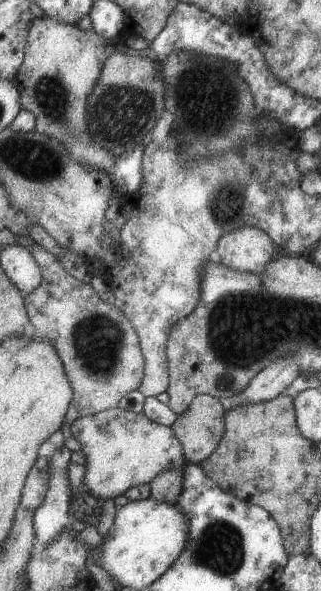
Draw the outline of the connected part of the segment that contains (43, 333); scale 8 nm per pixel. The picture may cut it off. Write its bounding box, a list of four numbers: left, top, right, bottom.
[24,244,144,453]

